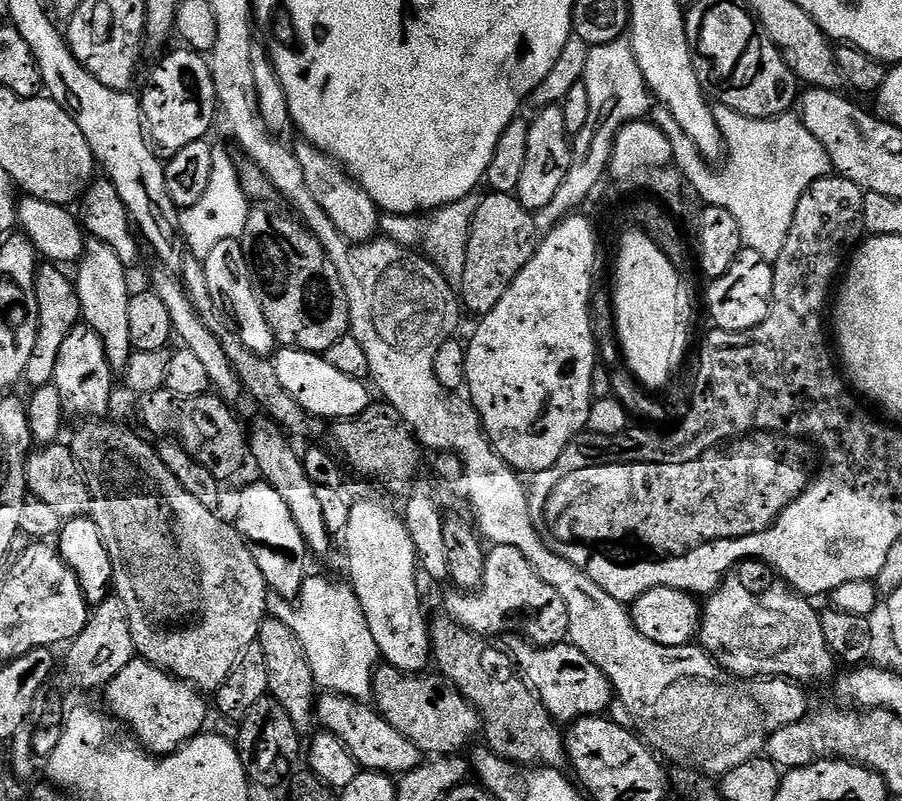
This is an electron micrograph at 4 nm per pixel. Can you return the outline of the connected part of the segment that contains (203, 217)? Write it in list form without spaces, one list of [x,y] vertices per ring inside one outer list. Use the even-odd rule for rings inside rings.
[[[220,146],[213,147],[213,173],[210,174],[209,185],[206,186],[202,198],[182,212],[182,231],[187,251],[197,256],[197,261],[202,262],[218,246],[218,242],[239,240],[240,235],[246,230],[246,218],[250,211],[250,202],[242,190],[238,178],[237,161],[232,161],[232,156]]]

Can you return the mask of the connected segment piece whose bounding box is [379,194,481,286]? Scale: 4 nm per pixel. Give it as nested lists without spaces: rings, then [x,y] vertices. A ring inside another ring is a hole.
[[[473,194],[453,204],[447,204],[445,208],[435,209],[431,214],[396,216],[393,212],[383,213],[380,218],[379,235],[392,240],[395,244],[401,244],[404,248],[413,250],[421,248],[423,255],[435,264],[436,269],[453,286],[458,286],[466,270],[466,250],[472,233],[472,219],[478,210],[480,201],[481,197]]]

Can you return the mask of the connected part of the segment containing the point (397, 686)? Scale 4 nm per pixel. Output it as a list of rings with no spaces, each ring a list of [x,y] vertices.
[[[387,662],[381,663],[379,667],[377,667],[374,678],[372,679],[372,700],[374,701],[374,707],[383,720],[390,722],[390,726],[394,726],[394,730],[398,730],[398,734],[410,738],[410,742],[414,742],[414,746],[418,746],[421,753],[427,754],[432,758],[463,753],[465,751],[463,748],[466,747],[475,736],[477,739],[478,733],[481,731],[482,721],[480,713],[477,712],[475,706],[472,705],[454,685],[448,683],[443,676],[439,674],[433,674],[433,676],[428,675],[429,674],[403,672],[392,664]]]

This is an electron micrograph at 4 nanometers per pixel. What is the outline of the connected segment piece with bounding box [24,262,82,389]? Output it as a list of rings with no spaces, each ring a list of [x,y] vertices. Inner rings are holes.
[[[51,262],[41,263],[37,267],[35,278],[35,298],[39,308],[39,330],[35,339],[33,353],[26,362],[24,380],[33,389],[52,383],[56,353],[62,348],[62,342],[69,336],[70,330],[79,325],[81,321],[80,303],[76,292],[75,283],[63,273],[59,265]]]

